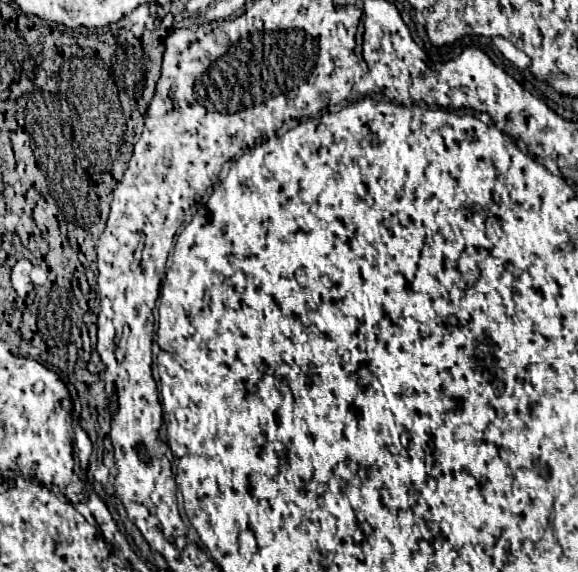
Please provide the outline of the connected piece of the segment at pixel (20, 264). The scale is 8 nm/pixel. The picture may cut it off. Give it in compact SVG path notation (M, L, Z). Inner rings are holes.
M17 260L11 271L11 284L18 296L27 296L31 292L30 272L32 264L29 260Z

